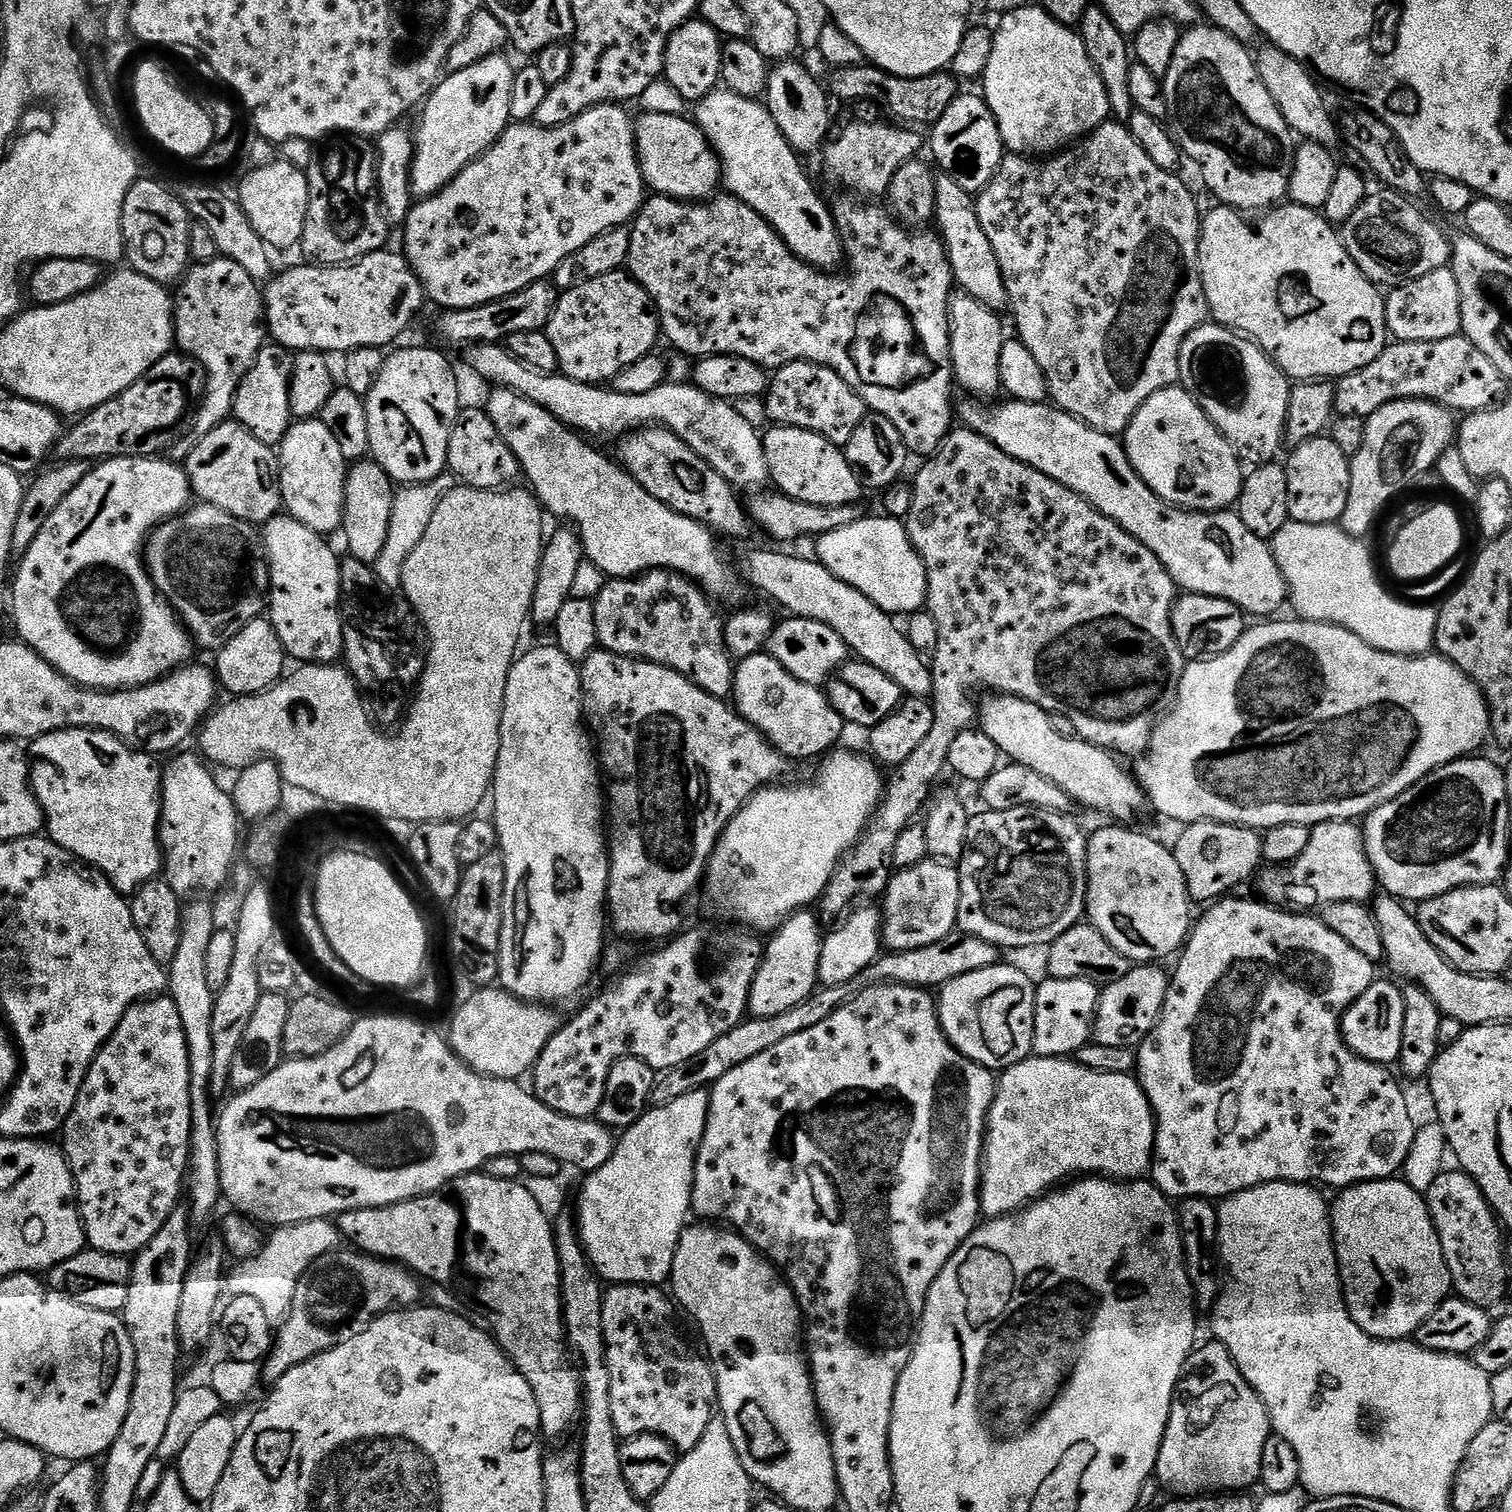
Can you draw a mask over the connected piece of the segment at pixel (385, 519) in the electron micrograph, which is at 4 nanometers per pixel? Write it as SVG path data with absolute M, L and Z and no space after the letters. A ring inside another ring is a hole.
M365 458L349 467L342 537L348 543L347 555L361 566L375 565L378 554L382 554L382 546L386 546L386 533L390 531L390 514L394 510L396 493L394 481L375 460Z

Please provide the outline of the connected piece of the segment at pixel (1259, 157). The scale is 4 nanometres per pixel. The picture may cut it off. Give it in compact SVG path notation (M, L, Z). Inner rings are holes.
M1214 26L1189 27L1181 35L1180 41L1178 42L1178 50L1174 50L1174 62L1170 62L1168 72L1162 78L1162 91L1164 94L1164 104L1168 107L1166 123L1172 133L1172 137L1176 140L1176 145L1178 145L1181 153L1187 159L1189 156L1200 167L1200 172L1204 175L1205 186L1220 199L1217 201L1221 205L1238 208L1245 214L1260 214L1267 209L1277 207L1287 197L1298 144L1294 139L1292 129L1288 127L1286 118L1282 118L1278 106L1274 106L1274 98L1270 98L1270 90L1266 90L1266 86L1258 74L1253 53L1245 45L1240 44L1234 38L1230 38L1230 34L1226 34Z

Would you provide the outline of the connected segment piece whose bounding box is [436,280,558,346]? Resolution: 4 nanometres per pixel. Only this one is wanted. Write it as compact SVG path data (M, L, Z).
M539 280L506 298L498 298L482 306L441 311L436 332L448 344L499 344L507 341L510 334L519 334L521 330L545 331L556 309L557 299L555 283Z

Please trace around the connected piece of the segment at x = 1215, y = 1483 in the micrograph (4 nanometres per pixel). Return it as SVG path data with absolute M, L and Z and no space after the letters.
M1201 1343L1188 1355L1184 1375L1176 1383L1176 1397L1156 1463L1155 1479L1180 1498L1248 1490L1260 1479L1262 1449L1266 1438L1273 1435L1260 1395L1242 1378L1226 1346L1211 1343Z

